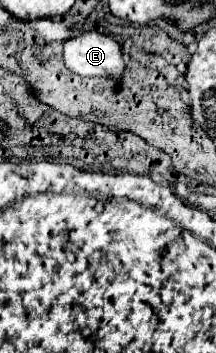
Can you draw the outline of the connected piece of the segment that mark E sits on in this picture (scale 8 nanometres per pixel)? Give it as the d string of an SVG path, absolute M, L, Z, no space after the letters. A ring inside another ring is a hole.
M82 31L62 43L66 67L82 77L114 77L120 79L124 59L120 45L112 35Z

